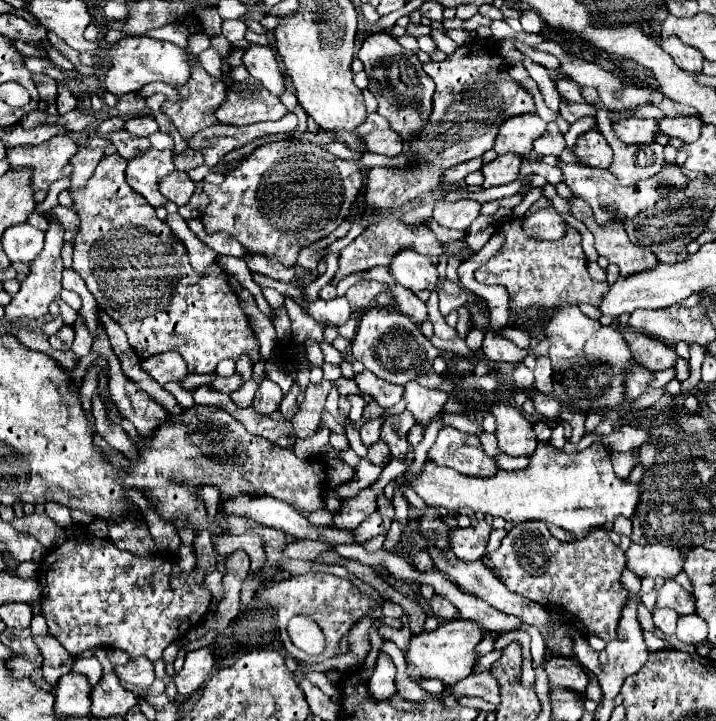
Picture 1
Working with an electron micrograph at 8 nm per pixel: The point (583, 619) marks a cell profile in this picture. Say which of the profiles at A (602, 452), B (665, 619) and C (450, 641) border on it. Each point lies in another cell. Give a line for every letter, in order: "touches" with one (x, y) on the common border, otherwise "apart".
A: touches (531, 519)
B: apart
C: apart

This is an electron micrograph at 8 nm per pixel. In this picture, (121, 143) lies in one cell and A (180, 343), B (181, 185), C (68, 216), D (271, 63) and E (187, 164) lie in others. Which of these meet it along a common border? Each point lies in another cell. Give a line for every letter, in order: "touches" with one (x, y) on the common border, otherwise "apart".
A: touches (122, 157)
B: apart
C: apart
D: apart
E: apart

